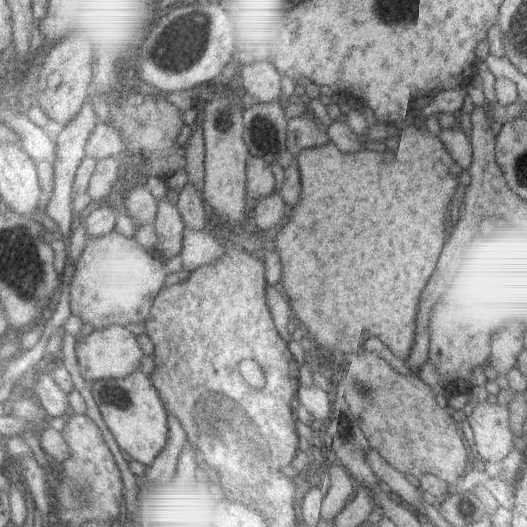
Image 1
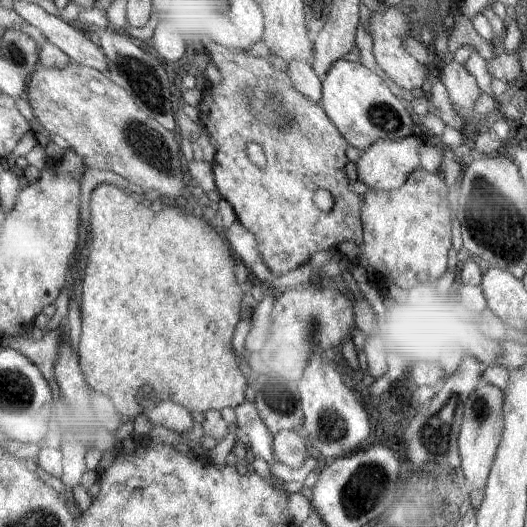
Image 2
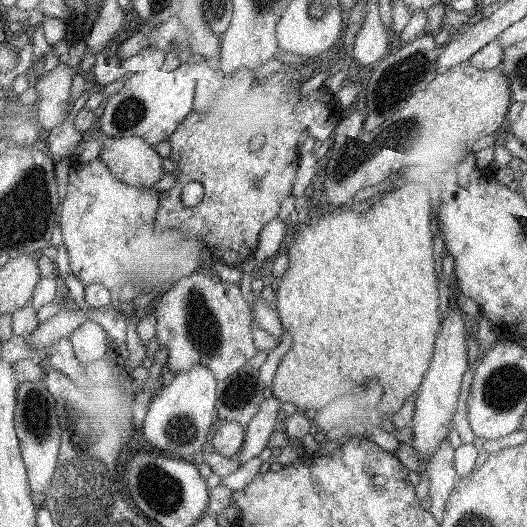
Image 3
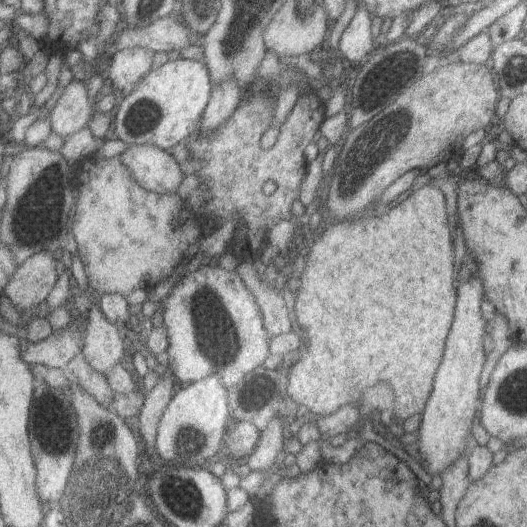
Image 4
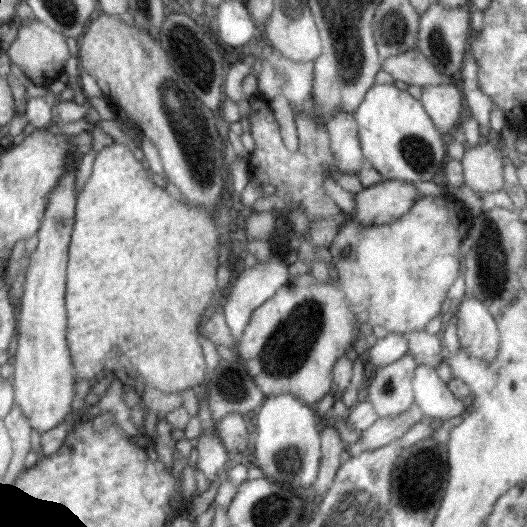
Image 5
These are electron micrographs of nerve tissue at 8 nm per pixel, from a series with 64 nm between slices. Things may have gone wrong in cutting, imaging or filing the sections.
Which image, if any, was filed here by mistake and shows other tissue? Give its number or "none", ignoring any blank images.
none

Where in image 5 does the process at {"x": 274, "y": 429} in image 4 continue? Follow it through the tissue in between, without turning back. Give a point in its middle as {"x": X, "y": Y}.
{"x": 213, "y": 457}

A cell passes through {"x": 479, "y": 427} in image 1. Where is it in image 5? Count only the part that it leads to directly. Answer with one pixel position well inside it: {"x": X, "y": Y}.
{"x": 42, "y": 54}

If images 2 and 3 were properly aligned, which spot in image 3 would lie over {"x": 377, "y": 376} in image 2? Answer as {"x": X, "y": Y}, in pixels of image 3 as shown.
{"x": 137, "y": 372}

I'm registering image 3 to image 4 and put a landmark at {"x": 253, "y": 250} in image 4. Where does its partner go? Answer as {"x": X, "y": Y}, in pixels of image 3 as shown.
{"x": 241, "y": 246}

